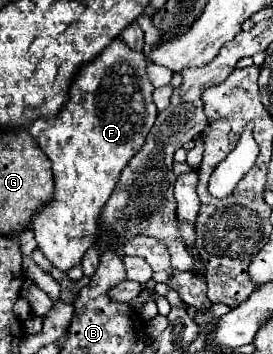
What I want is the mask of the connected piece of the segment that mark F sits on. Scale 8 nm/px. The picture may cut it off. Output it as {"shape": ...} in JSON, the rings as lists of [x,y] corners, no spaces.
{"shape":[[[119,37],[113,39],[109,47],[101,51],[101,55],[89,63],[89,67],[81,67],[79,75],[75,75],[69,87],[69,101],[59,111],[57,119],[49,123],[47,119],[37,119],[29,125],[31,137],[37,141],[41,151],[49,157],[55,181],[55,197],[45,207],[45,211],[33,217],[33,233],[37,241],[37,249],[53,263],[55,269],[67,273],[71,267],[79,265],[85,251],[95,245],[99,239],[99,221],[101,221],[101,207],[105,207],[121,169],[127,167],[129,159],[143,147],[155,119],[157,109],[151,99],[153,85],[145,73],[145,55],[139,51],[131,51]]]}

